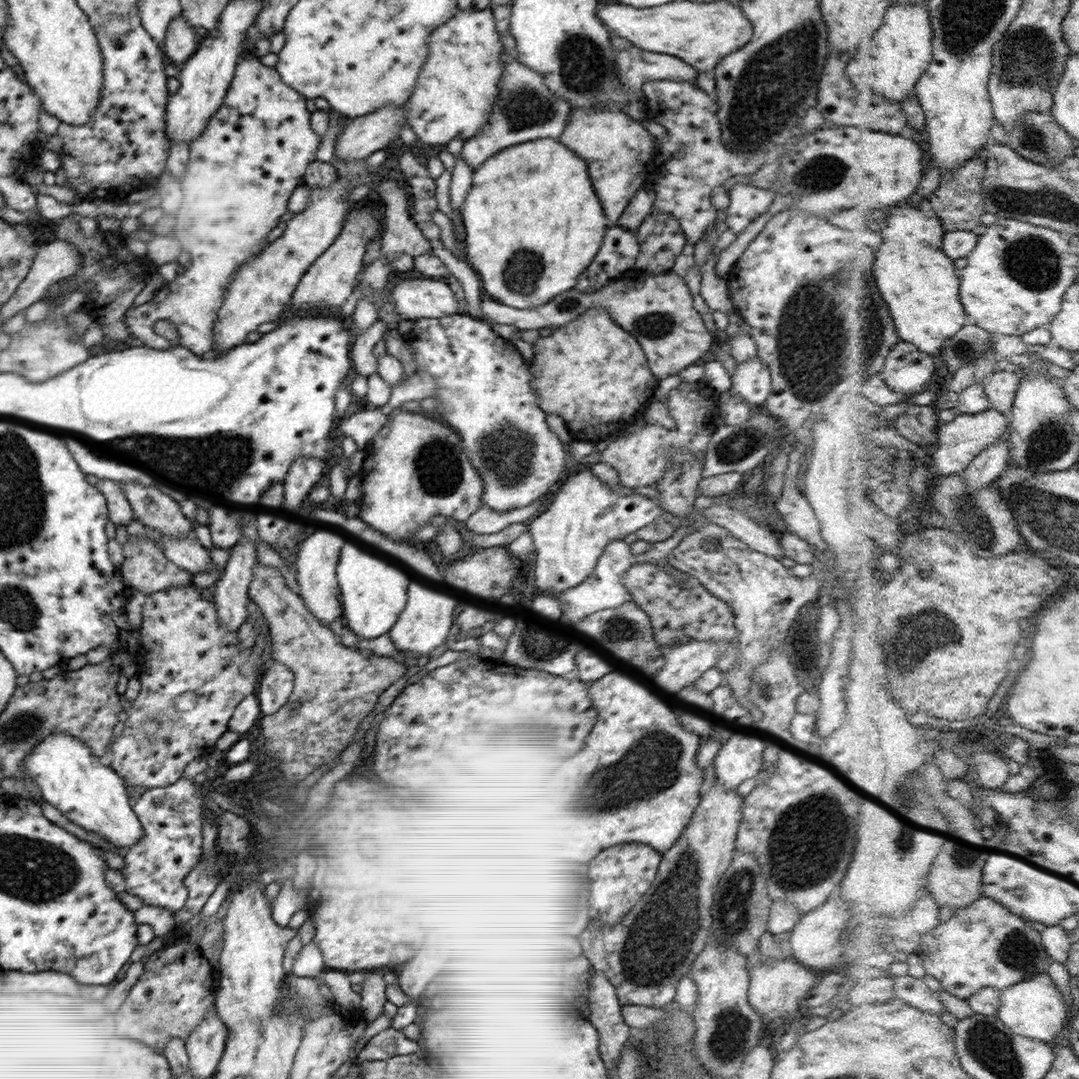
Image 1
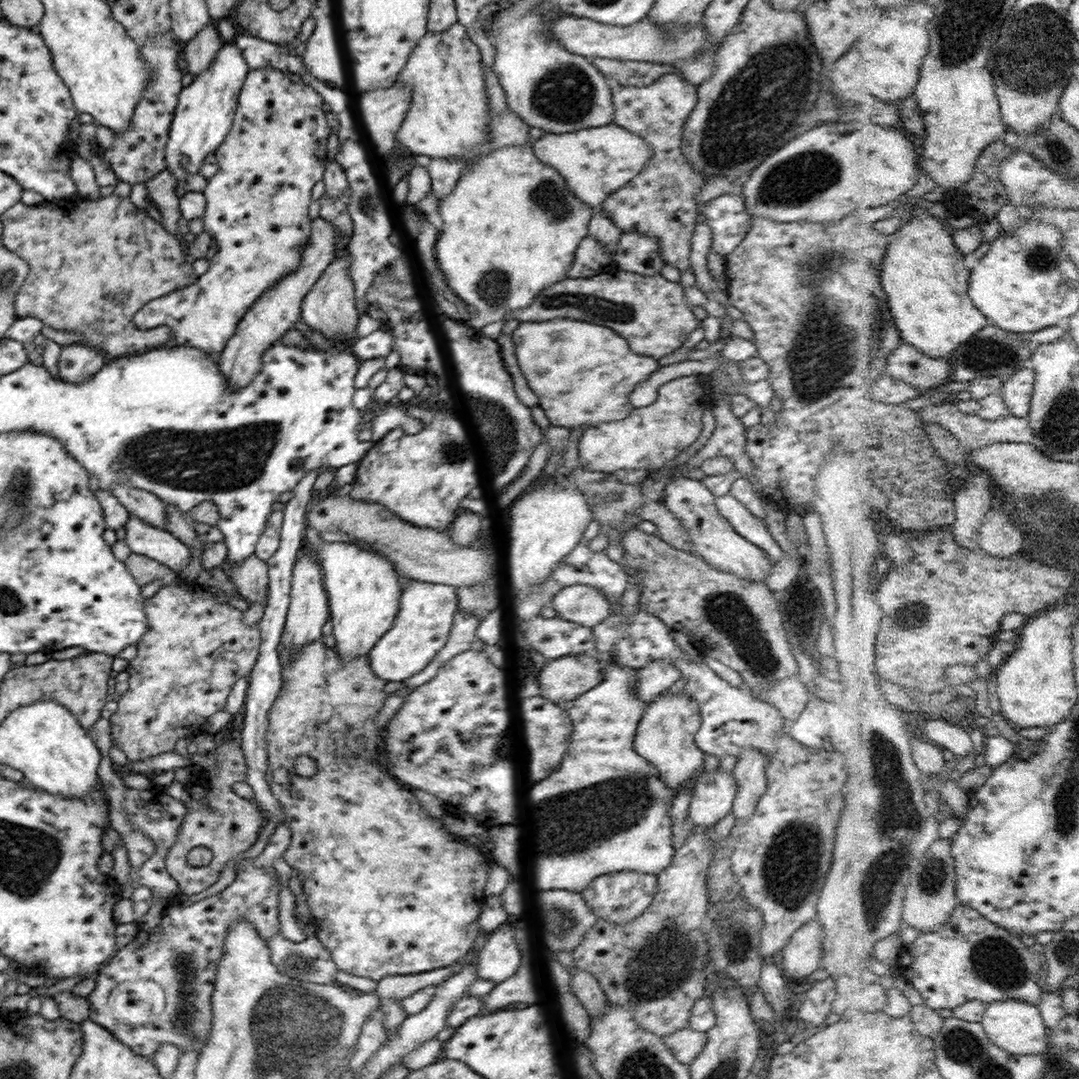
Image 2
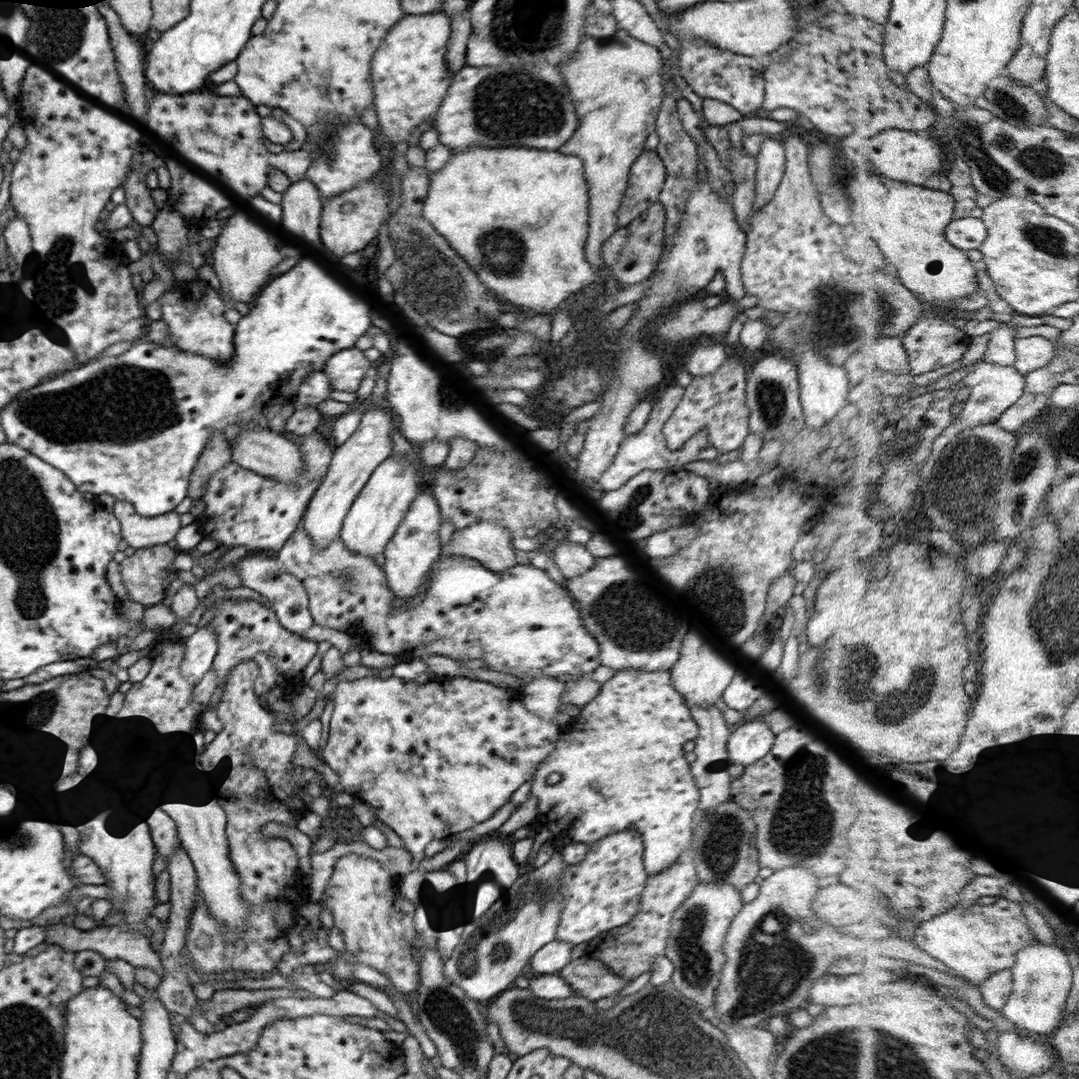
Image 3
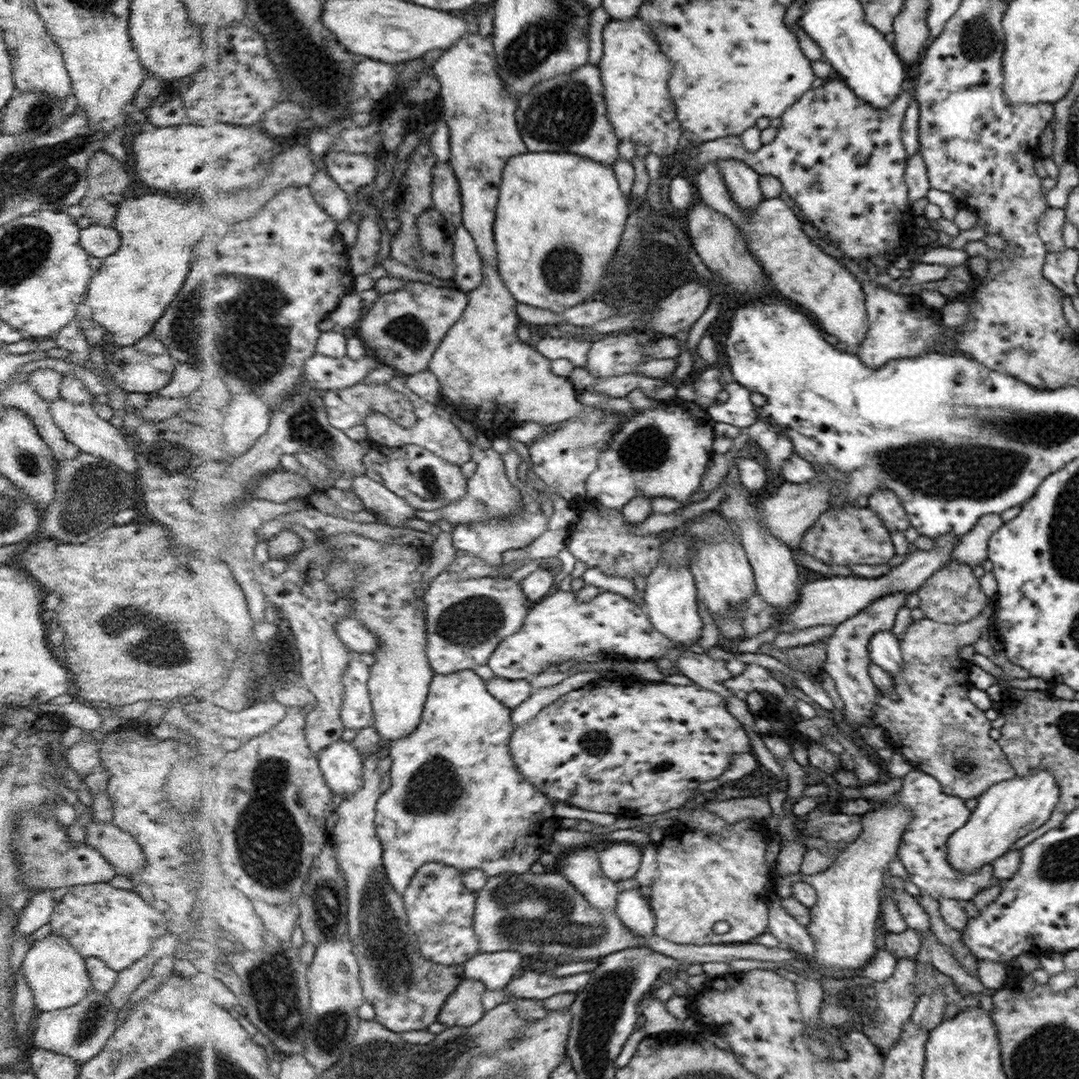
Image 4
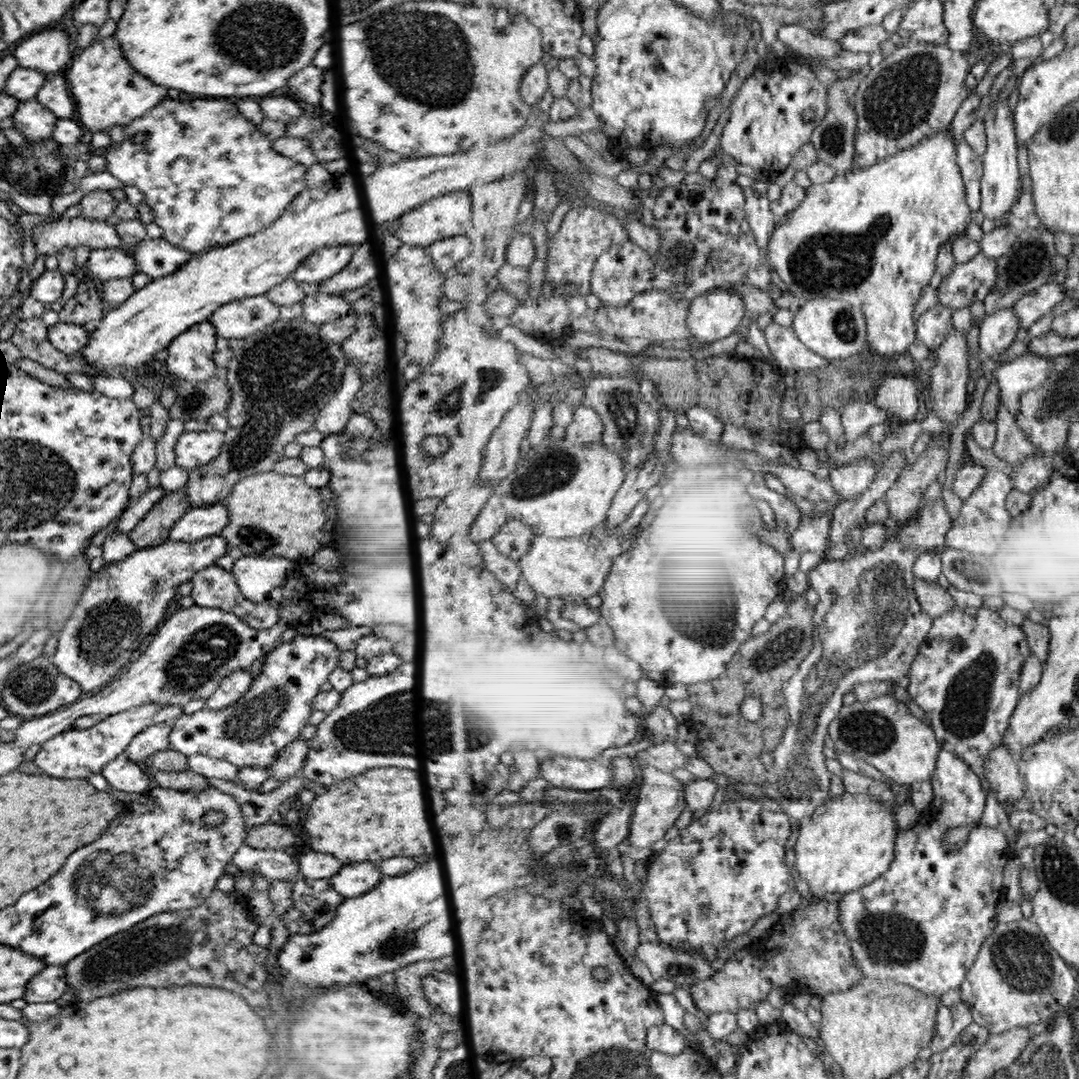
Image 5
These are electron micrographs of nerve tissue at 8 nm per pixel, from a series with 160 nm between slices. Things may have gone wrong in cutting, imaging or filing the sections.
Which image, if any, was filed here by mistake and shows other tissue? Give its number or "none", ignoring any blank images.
5

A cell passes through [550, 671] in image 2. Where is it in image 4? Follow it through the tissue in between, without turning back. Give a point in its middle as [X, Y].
[512, 693]

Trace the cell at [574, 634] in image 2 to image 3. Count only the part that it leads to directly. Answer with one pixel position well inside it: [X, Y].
[518, 620]

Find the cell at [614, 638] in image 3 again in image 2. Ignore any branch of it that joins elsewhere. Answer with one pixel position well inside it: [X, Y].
[580, 604]

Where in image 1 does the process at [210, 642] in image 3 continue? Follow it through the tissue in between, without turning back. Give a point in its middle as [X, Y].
[231, 601]

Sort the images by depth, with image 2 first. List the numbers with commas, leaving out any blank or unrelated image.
2, 1, 4, 3

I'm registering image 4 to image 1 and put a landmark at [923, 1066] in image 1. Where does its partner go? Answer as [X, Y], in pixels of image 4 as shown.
[157, 1046]

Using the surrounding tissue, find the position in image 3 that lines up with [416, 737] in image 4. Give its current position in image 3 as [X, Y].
[676, 725]

